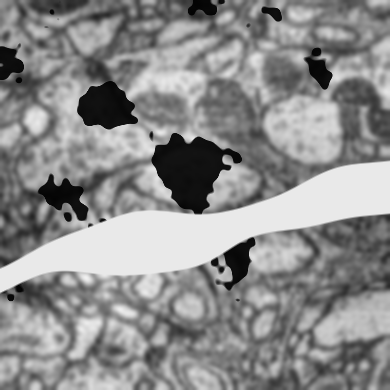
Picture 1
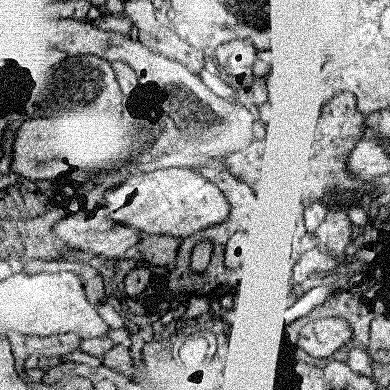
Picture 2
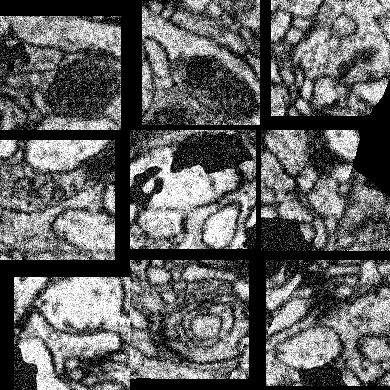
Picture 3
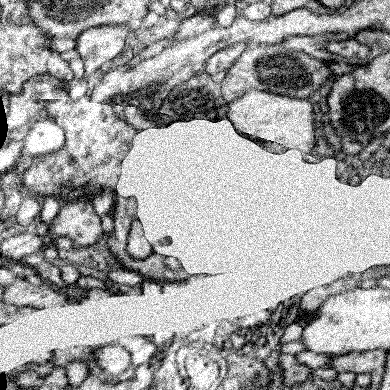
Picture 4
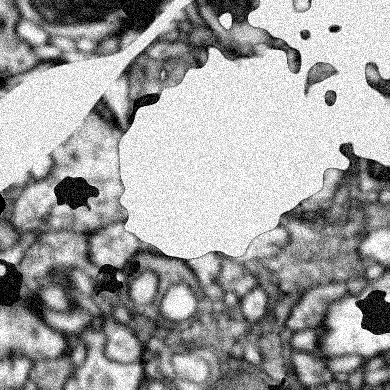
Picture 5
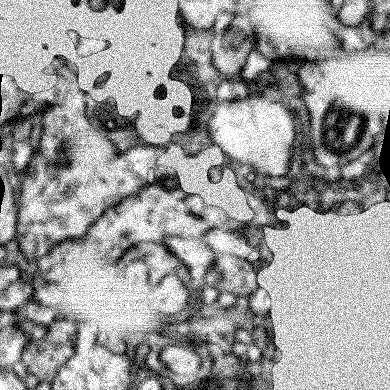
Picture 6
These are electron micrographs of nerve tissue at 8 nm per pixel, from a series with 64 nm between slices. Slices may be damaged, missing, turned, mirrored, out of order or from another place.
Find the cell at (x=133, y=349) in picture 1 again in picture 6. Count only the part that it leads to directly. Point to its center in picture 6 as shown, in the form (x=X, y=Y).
(x=110, y=336)

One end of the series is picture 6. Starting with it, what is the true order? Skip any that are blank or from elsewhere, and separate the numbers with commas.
6, 5, 1, 4, 2, 3

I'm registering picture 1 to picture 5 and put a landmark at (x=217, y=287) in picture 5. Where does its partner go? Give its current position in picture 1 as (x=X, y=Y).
(x=227, y=298)

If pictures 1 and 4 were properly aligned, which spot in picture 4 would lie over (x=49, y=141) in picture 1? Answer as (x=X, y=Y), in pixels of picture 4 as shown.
(x=49, y=153)

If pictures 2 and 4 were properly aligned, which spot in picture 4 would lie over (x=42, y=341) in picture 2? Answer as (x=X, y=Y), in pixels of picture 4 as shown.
(x=351, y=359)

